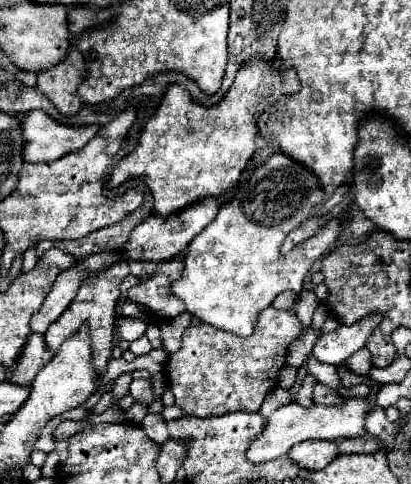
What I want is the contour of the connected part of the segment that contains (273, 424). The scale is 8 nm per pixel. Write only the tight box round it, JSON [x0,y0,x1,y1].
[247,398,367,464]

